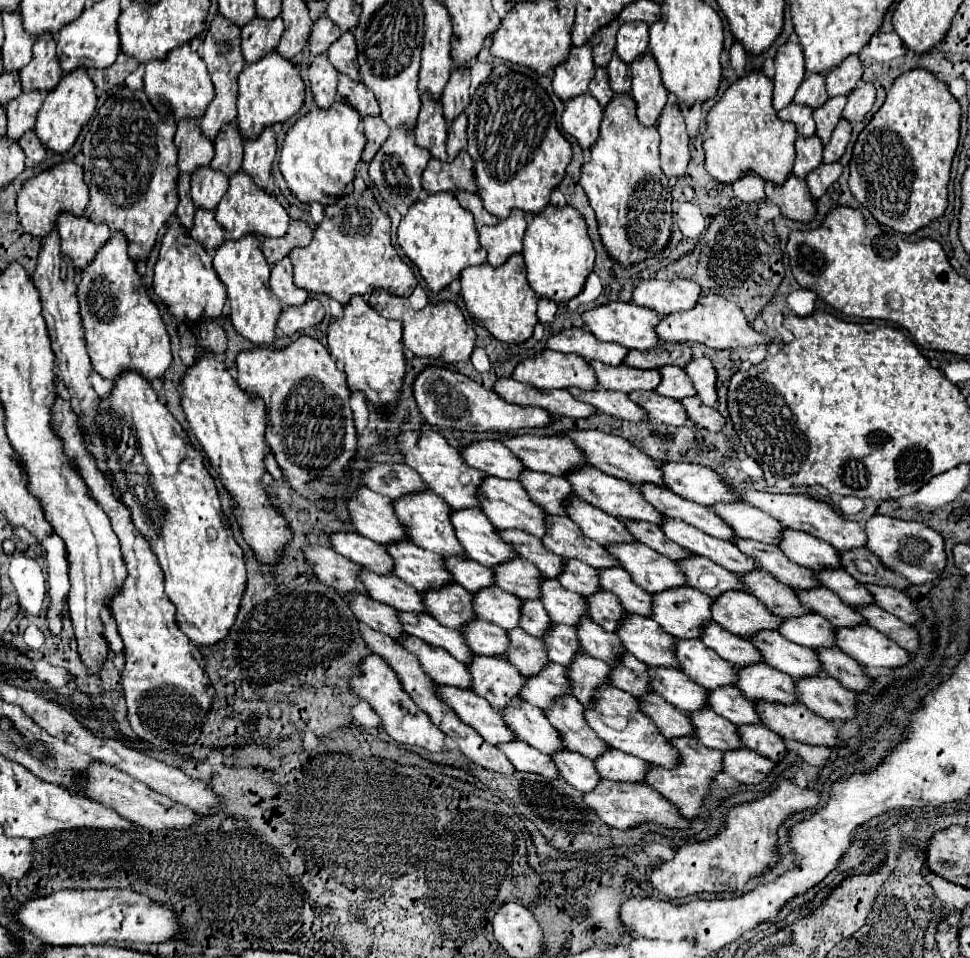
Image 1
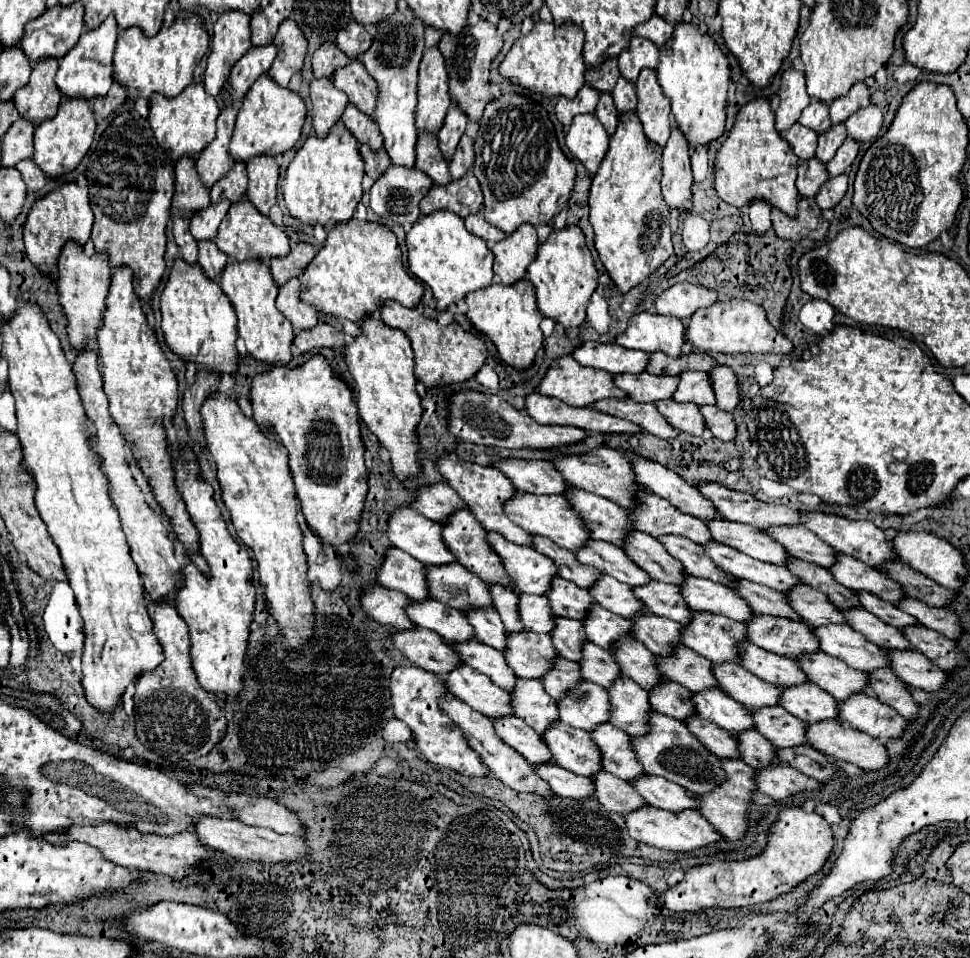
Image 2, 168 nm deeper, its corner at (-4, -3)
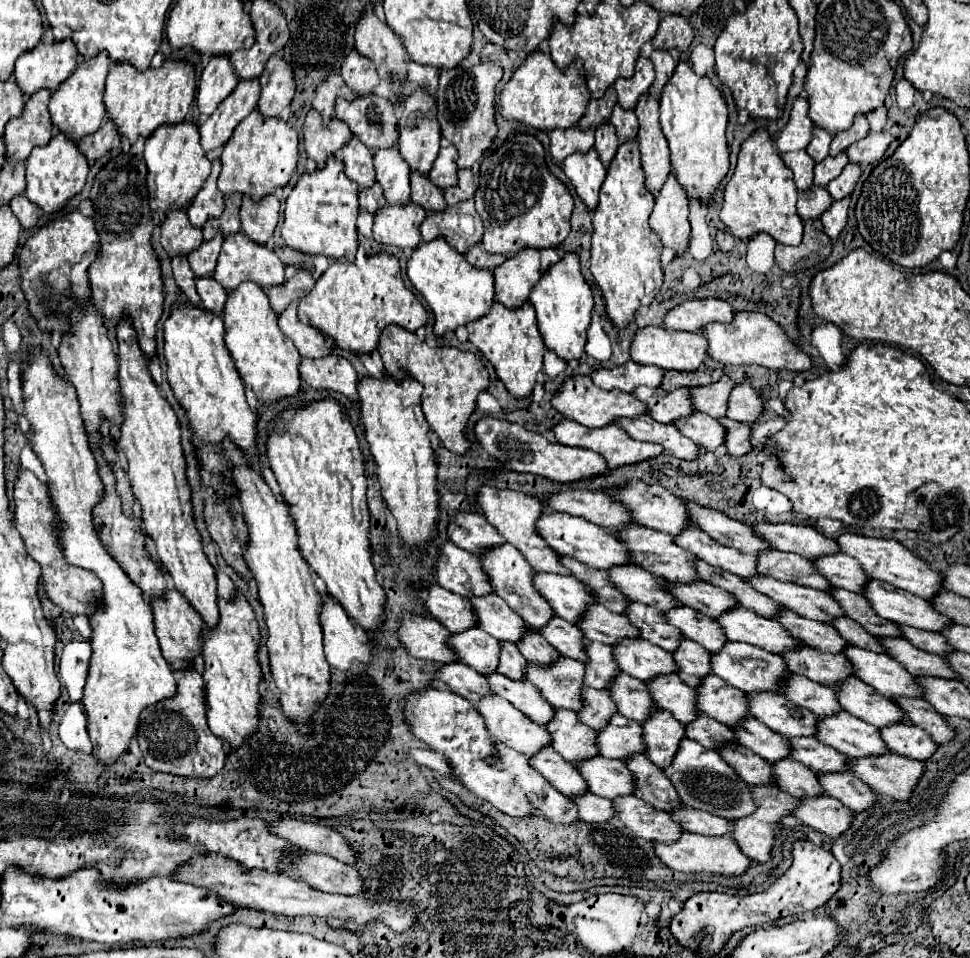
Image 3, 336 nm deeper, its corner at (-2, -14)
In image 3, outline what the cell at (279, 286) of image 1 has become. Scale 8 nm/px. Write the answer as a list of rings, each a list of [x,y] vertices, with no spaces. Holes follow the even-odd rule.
[[[290,302],[288,308],[278,316],[278,326],[280,330],[294,342],[298,352],[304,358],[322,358],[328,354],[324,334],[318,332],[316,328],[302,324],[296,316],[296,306],[298,302]]]

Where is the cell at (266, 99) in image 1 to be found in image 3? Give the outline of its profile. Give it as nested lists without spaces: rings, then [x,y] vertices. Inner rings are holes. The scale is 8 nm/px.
[[[254,108],[254,112],[234,128],[234,134],[226,142],[220,160],[222,172],[218,178],[218,188],[224,192],[224,196],[242,192],[250,194],[254,200],[260,200],[276,186],[286,186],[294,174],[298,162],[298,132],[290,122],[280,118],[266,118],[258,108]]]

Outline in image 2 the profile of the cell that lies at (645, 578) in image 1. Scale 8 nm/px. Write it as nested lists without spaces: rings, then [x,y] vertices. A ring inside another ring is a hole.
[[[688,575],[680,591],[692,611],[708,611],[732,617],[732,621],[740,623],[748,623],[752,617],[756,617],[756,613],[744,605],[744,599],[736,597],[736,593],[732,593],[732,589],[726,585]]]

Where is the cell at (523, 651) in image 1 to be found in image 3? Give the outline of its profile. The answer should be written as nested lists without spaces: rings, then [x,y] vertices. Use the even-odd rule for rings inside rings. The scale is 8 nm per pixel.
[[[582,686],[582,708],[576,710],[576,716],[582,724],[596,730],[606,724],[610,712],[616,712],[616,708],[606,690]]]

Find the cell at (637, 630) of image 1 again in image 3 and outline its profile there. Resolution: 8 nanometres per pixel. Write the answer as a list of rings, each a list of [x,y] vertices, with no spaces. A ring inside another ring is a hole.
[[[708,674],[704,678],[704,682],[698,684],[696,708],[702,714],[706,714],[730,728],[732,728],[732,724],[738,724],[738,720],[748,716],[744,692],[734,686],[728,686],[722,678],[718,678],[714,674]]]

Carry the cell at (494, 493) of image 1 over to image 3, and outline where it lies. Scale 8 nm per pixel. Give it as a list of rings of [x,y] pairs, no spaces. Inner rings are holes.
[[[564,512],[542,514],[536,520],[536,530],[556,554],[574,558],[574,560],[578,560],[578,562],[582,562],[590,568],[604,568],[606,570],[612,564],[626,564],[628,562],[628,550],[618,540],[616,534],[604,530],[602,526],[590,524],[588,520],[582,520],[580,516],[570,516],[570,514],[564,514]]]

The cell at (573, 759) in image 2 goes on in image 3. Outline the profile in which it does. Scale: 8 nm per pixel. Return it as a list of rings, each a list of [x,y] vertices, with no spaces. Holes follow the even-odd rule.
[[[594,756],[588,760],[574,762],[574,768],[588,784],[588,790],[596,796],[614,798],[614,796],[630,794],[630,776],[622,768],[622,762],[618,760]]]

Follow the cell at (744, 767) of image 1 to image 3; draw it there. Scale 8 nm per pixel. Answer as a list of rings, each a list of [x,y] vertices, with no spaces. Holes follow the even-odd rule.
[[[826,794],[814,798],[802,798],[794,808],[792,816],[832,838],[844,834],[852,820],[850,808],[846,808],[840,800],[830,798]]]

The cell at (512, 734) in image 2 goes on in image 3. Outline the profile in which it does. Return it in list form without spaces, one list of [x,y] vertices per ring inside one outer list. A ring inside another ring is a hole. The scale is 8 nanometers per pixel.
[[[552,746],[540,748],[534,756],[530,756],[528,762],[558,792],[562,792],[566,796],[576,796],[580,792],[586,792],[586,782],[582,780],[582,776],[578,776],[578,772],[574,772],[572,764],[562,760],[562,756],[558,756],[558,752],[554,752]]]

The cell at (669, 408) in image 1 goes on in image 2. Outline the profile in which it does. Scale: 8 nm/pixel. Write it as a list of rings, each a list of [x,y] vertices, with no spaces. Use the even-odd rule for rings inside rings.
[[[664,399],[664,401],[656,401],[656,407],[674,429],[680,429],[690,435],[702,435],[706,429],[704,417],[702,417],[698,405]]]

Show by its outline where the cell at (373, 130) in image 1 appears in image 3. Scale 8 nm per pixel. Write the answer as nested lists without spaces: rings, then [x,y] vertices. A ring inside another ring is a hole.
[[[378,182],[370,188],[360,190],[360,206],[366,208],[370,214],[374,214],[378,208],[382,208],[382,204],[386,204],[386,198],[382,196],[382,186]]]

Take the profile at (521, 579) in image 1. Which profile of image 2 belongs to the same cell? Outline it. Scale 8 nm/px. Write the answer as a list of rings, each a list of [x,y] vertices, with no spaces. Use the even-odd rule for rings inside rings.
[[[556,577],[552,581],[552,589],[546,597],[552,605],[552,611],[568,619],[588,617],[588,609],[592,609],[592,605],[596,603],[586,589],[580,589],[562,577]]]

